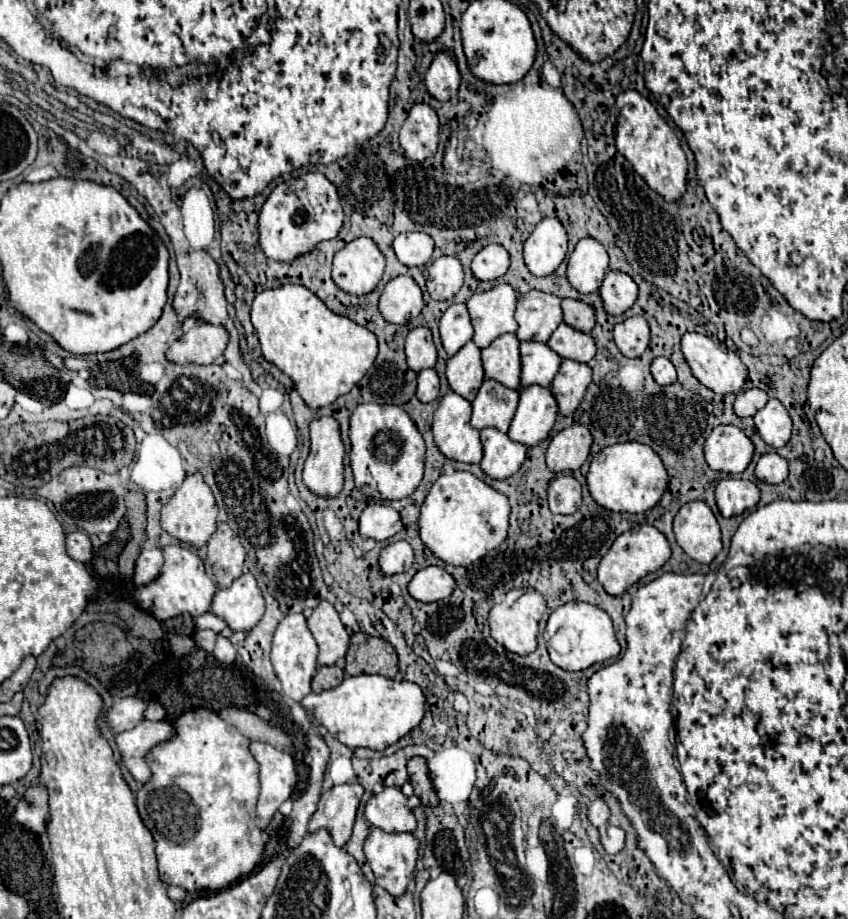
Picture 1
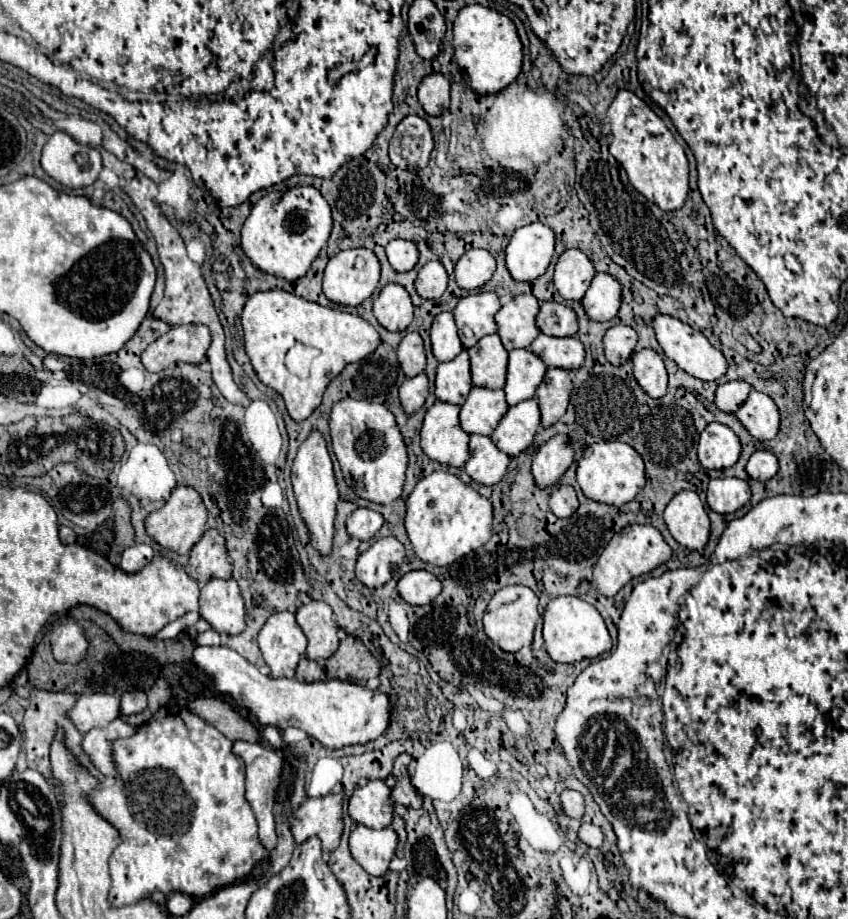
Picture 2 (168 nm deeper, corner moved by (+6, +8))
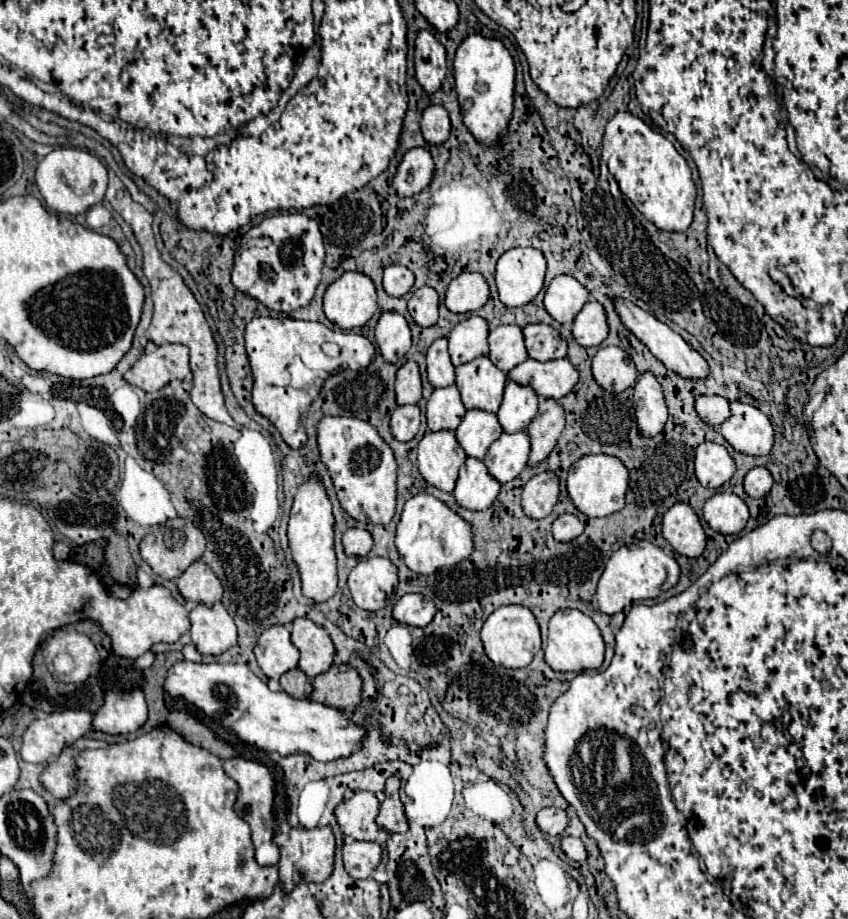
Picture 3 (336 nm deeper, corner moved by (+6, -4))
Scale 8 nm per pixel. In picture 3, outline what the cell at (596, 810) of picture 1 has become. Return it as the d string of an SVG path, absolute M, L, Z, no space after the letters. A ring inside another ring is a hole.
M548 807L548 809L542 809L538 811L536 815L536 825L542 833L546 835L562 835L564 827L568 825L568 817L564 815L562 809L556 809L556 807Z

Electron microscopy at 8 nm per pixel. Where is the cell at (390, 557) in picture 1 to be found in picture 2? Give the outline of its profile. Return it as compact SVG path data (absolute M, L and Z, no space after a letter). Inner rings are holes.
M382 537L366 549L356 563L356 577L366 587L380 587L392 579L406 557L404 545L396 537Z

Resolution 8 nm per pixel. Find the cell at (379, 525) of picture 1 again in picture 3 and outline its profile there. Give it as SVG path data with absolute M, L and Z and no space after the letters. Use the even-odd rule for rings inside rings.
M352 527L344 533L342 545L348 557L366 557L372 549L372 535L364 527Z

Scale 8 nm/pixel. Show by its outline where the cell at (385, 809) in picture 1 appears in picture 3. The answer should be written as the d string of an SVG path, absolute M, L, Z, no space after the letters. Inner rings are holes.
M354 791L354 795L342 801L334 809L334 817L344 835L358 839L358 841L376 841L380 827L376 827L380 801L374 793L368 791Z

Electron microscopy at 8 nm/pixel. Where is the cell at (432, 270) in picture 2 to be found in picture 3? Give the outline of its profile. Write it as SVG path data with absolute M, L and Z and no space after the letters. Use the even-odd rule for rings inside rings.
M422 287L412 293L408 301L408 313L420 327L432 327L438 321L438 295L432 287Z

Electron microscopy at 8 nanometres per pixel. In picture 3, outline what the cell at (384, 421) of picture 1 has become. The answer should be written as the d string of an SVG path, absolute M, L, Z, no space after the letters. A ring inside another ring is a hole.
M322 417L316 425L316 441L342 509L362 523L390 523L396 511L396 461L378 431L356 417Z

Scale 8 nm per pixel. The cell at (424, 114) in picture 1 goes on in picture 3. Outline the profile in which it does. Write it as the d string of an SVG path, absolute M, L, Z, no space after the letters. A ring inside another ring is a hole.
M424 147L410 149L394 175L394 189L398 197L412 197L430 185L432 175L434 175L434 161L428 149Z

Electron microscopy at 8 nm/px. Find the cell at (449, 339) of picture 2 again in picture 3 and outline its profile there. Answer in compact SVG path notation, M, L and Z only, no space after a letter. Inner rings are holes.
M436 339L428 349L428 381L434 389L454 385L454 365L448 359L448 343L446 339Z

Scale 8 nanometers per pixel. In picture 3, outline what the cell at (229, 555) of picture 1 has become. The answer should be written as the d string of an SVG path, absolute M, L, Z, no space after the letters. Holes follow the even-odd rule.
M200 559L192 563L178 579L176 579L178 591L184 597L184 601L190 603L204 603L204 605L214 605L222 599L222 583L212 575L212 569Z

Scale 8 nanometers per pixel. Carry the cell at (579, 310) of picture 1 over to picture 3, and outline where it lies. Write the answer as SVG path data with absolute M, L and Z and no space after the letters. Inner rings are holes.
M526 325L522 327L522 335L530 359L544 363L566 357L566 343L560 333L550 325Z

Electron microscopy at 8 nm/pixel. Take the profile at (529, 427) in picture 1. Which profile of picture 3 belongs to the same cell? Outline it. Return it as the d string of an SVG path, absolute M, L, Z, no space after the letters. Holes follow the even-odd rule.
M520 431L516 435L502 433L496 443L490 445L486 457L482 459L488 473L498 481L498 483L508 483L520 475L520 471L528 463L528 433Z

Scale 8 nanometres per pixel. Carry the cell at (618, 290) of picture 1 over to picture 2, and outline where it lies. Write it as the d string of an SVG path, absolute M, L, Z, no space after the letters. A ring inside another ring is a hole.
M598 273L592 279L582 303L584 303L584 309L590 319L610 321L612 317L616 317L620 303L622 303L620 281L616 277L612 277L610 273Z

